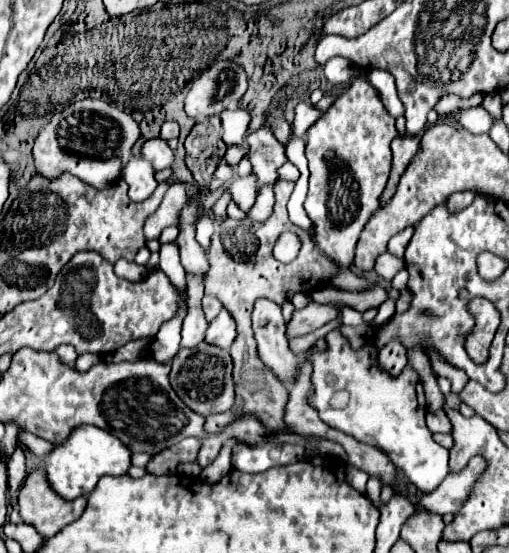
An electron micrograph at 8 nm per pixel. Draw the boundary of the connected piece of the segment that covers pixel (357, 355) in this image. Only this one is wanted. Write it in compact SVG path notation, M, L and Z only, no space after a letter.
M332 330L328 334L328 348L326 350L306 350L300 358L302 362L312 364L312 396L308 398L308 404L318 410L318 416L328 426L354 436L360 442L366 442L378 450L382 450L398 470L402 470L408 480L422 492L432 492L448 474L448 450L442 448L432 440L432 432L426 428L424 414L426 414L426 402L420 378L414 368L406 366L400 376L392 376L380 368L378 362L378 342L376 338L368 339L361 348L352 350L348 338L342 336L340 330Z

